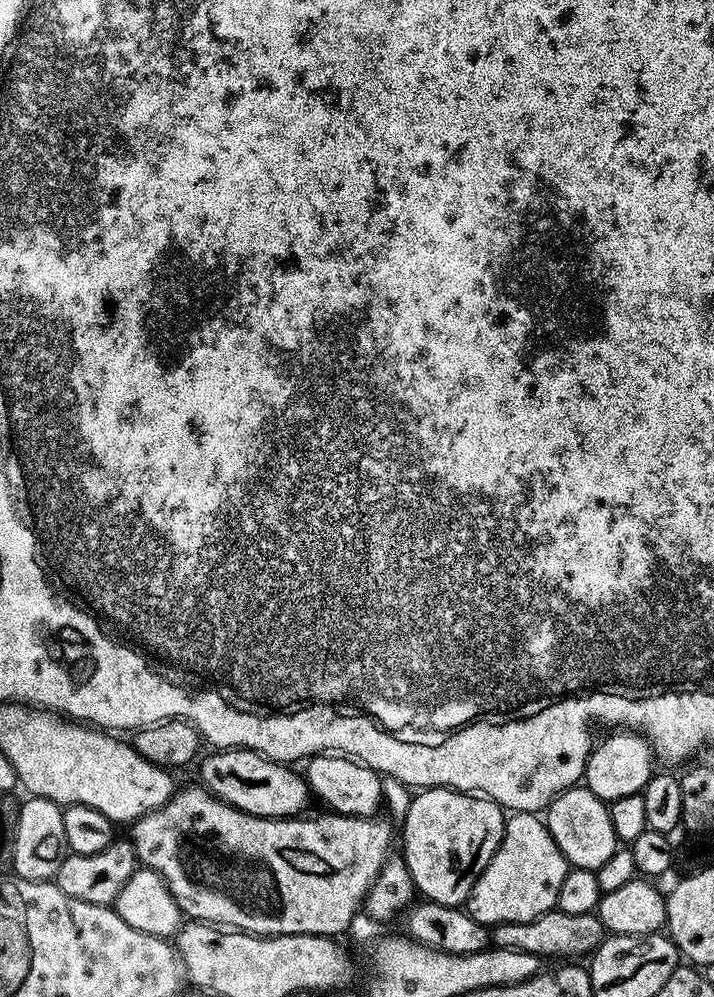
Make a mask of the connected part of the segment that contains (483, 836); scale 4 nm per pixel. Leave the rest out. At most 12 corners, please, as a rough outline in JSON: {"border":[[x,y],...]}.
{"border":[[415,793],[402,855],[417,893],[459,908],[504,837],[505,809]]}

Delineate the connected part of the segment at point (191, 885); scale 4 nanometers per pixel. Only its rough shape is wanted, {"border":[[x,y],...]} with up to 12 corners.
{"border":[[184,788],[131,825],[189,921],[339,937],[381,818]]}

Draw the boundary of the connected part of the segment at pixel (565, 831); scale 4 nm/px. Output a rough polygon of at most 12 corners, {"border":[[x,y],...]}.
{"border":[[587,786],[556,793],[542,819],[573,868],[618,850],[609,805]]}

